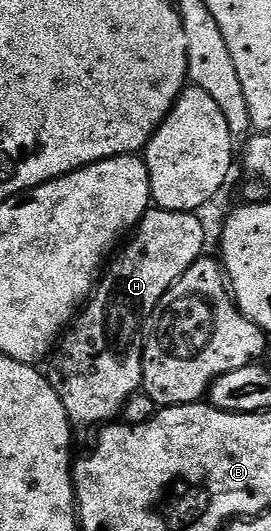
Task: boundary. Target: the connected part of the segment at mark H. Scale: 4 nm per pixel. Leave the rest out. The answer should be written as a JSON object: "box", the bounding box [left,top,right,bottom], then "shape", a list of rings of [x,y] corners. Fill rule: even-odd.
{"box":[49,207,207,425],"shape":[[[156,207],[148,210],[130,237],[131,245],[114,257],[115,265],[113,260],[69,331],[58,341],[50,357],[49,379],[72,421],[84,420],[87,424],[99,425],[114,421],[122,413],[127,399],[140,391],[143,382],[145,316],[139,312],[154,312],[163,295],[187,273],[189,266],[204,255],[203,243],[207,240],[207,232],[199,218],[193,212],[170,212]]]}

